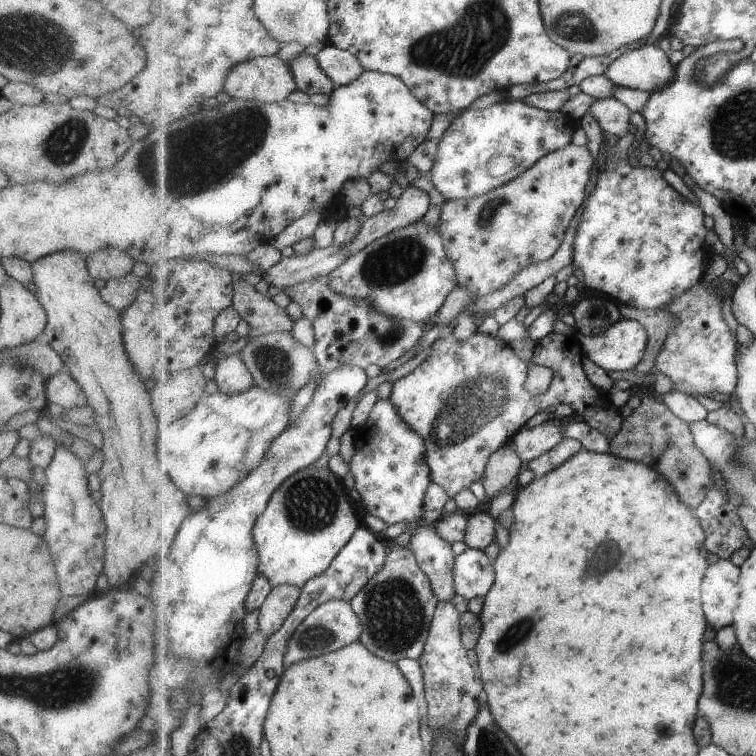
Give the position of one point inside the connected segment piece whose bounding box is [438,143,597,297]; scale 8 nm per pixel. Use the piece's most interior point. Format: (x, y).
(492, 238)

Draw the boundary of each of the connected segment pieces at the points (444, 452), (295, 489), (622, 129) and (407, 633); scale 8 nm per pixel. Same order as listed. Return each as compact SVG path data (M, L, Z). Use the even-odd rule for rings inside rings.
M552 332L538 340L531 360L519 356L511 343L503 342L500 337L474 333L468 339L461 340L455 334L435 341L429 350L428 357L411 373L400 378L393 384L391 400L401 413L401 418L425 439L428 448L427 460L432 468L432 482L443 486L451 498L461 490L469 488L477 480L485 476L490 456L509 443L525 424L540 412L551 411L557 404L568 404L577 414L590 425L597 427L611 440L625 422L618 409L611 404L609 392L596 387L587 378L583 370L585 354L577 335L563 335ZM529 361L549 367L553 370L553 380L549 388L539 395L531 394L525 388L525 380L529 376Z
M311 465L285 480L273 493L269 506L253 528L253 540L256 540L259 548L259 575L267 576L274 588L282 584L303 588L309 580L323 574L363 524L362 520L359 520L361 513L355 502L351 502L349 508L349 499L344 479L339 478L329 466L321 469Z
M615 97L598 99L588 112L600 129L614 134L617 138L625 138L629 134L631 113L631 108Z
M398 545L389 551L383 570L377 572L351 601L364 625L361 642L373 654L393 663L405 658L420 659L424 655L439 603L432 581L421 570L416 552Z

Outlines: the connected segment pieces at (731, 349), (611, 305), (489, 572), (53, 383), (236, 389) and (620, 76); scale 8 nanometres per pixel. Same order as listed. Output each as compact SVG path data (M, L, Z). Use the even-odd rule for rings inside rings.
M699 282L662 308L667 314L677 318L677 324L669 332L671 336L665 340L657 355L655 371L663 372L673 379L673 391L679 390L691 396L735 395L740 379L735 362L738 343L723 316L723 298L720 292L721 289L715 290Z
M592 296L575 304L572 313L576 318L575 331L585 336L601 334L622 319L619 305L614 299Z
M467 547L456 557L454 574L456 594L469 601L475 597L484 597L496 580L494 561L477 548Z
M63 369L46 379L44 385L47 404L59 404L64 411L86 405L87 398L81 386L69 376L67 370Z
M231 354L221 360L216 368L215 380L219 390L229 396L247 392L256 385L253 373L239 354Z
M654 42L623 53L609 65L605 76L620 87L652 93L665 90L676 79L676 66L670 57Z

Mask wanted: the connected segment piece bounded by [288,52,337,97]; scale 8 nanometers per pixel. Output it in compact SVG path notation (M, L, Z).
M303 52L299 58L288 63L296 76L298 90L301 90L309 96L315 94L327 94L332 96L333 90L337 85L327 73L321 68L319 61L315 56L309 56Z

